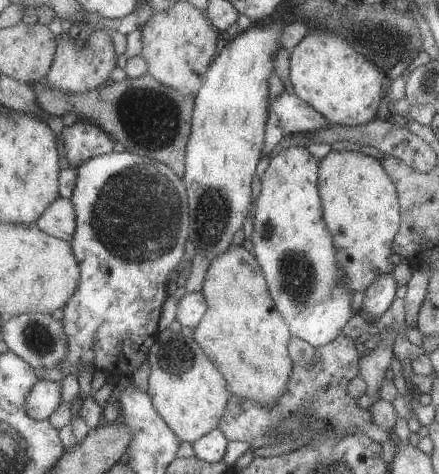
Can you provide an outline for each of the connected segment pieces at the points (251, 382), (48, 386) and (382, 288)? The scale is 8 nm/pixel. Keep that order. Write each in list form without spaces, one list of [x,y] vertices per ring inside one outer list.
[[[232,244],[210,262],[201,290],[207,310],[191,338],[219,370],[230,395],[271,406],[285,392],[293,370],[295,361],[287,352],[292,335],[269,297],[258,263],[242,245]]]
[[[39,380],[31,390],[27,400],[27,414],[39,421],[47,421],[49,416],[63,402],[60,382]]]
[[[390,272],[379,276],[363,292],[360,310],[367,314],[369,320],[378,320],[395,299],[395,290],[397,284]]]

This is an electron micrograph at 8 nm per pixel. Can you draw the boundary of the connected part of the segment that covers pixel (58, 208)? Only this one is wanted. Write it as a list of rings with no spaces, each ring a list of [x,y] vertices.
[[[60,197],[36,223],[46,234],[72,243],[76,230],[76,212],[70,199]]]

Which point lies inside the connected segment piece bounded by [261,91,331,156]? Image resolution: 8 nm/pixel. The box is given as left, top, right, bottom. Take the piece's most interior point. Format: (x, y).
(287, 115)

